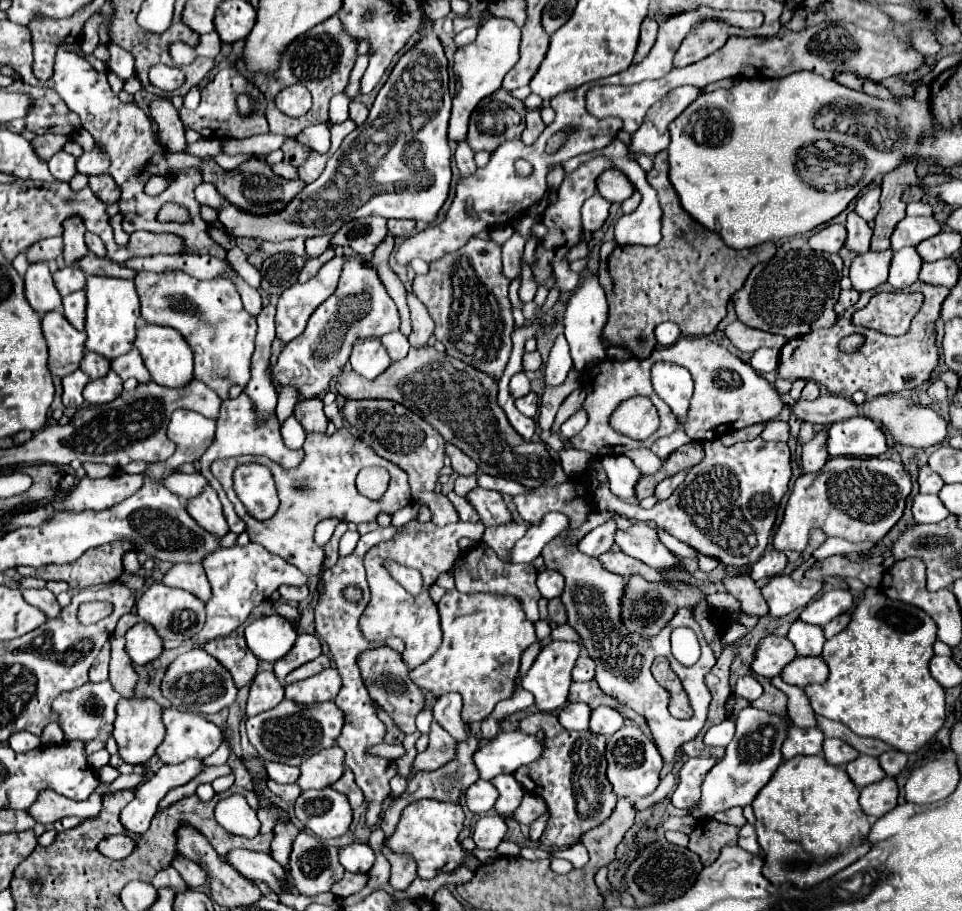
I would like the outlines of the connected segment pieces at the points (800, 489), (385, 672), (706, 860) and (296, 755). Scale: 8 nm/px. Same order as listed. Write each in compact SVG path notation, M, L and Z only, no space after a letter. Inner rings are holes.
M884 456L830 458L826 462L826 472L804 474L794 482L784 510L784 520L774 534L772 546L776 550L802 552L808 544L808 532L812 528L822 528L826 534L850 542L878 542L902 518L910 492L912 480L902 462L894 462Z
M380 646L376 650L366 650L360 656L358 664L360 664L360 670L362 670L364 684L366 684L368 692L370 692L370 696L380 704L380 708L388 712L388 716L396 722L396 726L404 734L416 732L414 718L424 708L424 694L408 678L408 666L402 662L402 656L398 652L394 652L392 648L388 648L388 646Z
M714 818L698 820L694 830L688 834L690 836L688 848L694 850L700 856L704 866L708 866L718 858L722 844L736 844L736 842L730 842L730 840L724 840L724 838L720 838L720 842L718 842L716 836L728 836L730 838L732 834L736 834L736 830L738 830L736 826L722 824L722 822L714 820Z
M290 700L280 702L276 708L260 712L246 720L246 732L252 746L258 750L266 762L282 762L290 766L300 766L302 760L314 756L316 752L336 744L336 738L344 726L344 714L334 702L324 704L296 704Z

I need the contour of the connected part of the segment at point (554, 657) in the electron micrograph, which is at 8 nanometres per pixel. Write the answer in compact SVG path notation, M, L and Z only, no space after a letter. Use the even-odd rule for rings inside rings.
M552 640L548 646L544 646L538 654L538 658L534 660L532 668L528 670L528 674L522 680L524 690L534 694L534 704L538 710L542 712L556 712L560 710L566 700L568 700L568 688L572 684L572 668L574 662L580 654L580 644L578 642L556 642Z

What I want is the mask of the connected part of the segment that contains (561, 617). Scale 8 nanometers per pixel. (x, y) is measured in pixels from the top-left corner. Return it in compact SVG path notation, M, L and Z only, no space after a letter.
M554 598L548 602L548 616L556 624L566 624L566 608L562 606L560 598Z

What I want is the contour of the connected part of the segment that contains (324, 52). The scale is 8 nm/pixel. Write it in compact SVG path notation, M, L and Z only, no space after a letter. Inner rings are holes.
M332 16L326 22L314 26L312 30L308 30L298 40L294 40L286 48L286 52L282 54L282 64L280 64L280 68L274 74L270 74L270 76L250 74L250 72L246 72L242 60L238 60L236 68L248 80L254 80L258 84L258 88L264 92L264 96L268 98L268 114L266 114L266 120L270 124L270 132L282 134L282 136L296 136L306 126L326 122L326 118L328 118L328 102L330 102L330 98L334 94L346 90L348 80L350 80L350 70L354 68L356 58L358 58L356 42L346 34L346 28L342 26L340 18L338 16ZM300 82L312 92L312 108L304 116L300 116L300 118L290 118L290 116L282 114L276 108L274 98L276 98L276 94L280 90L284 90L284 86L292 86L292 84L300 84Z

